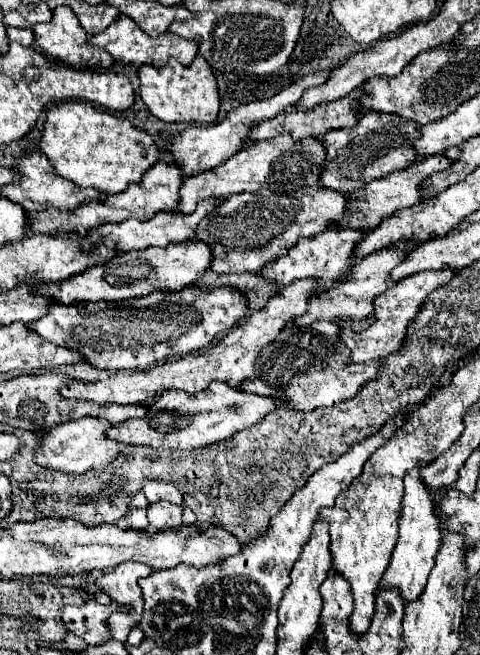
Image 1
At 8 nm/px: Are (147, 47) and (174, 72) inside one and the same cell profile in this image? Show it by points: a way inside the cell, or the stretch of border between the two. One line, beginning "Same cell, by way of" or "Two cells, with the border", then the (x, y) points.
Two cells, with the border (137, 70), (143, 65), (165, 68), (168, 60), (172, 57), (176, 57), (179, 63), (189, 66), (198, 54)

